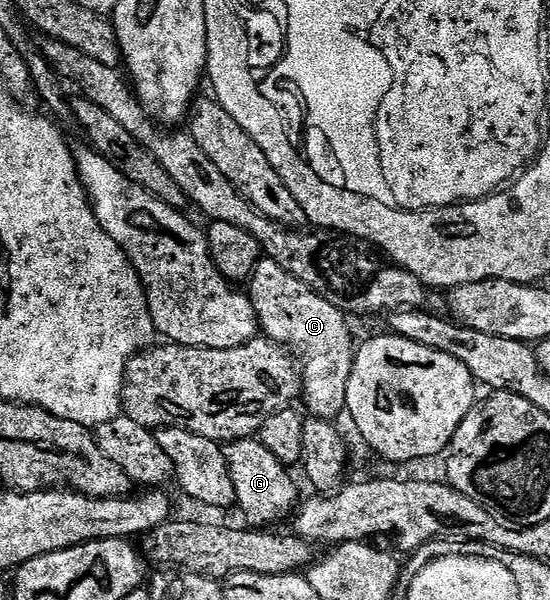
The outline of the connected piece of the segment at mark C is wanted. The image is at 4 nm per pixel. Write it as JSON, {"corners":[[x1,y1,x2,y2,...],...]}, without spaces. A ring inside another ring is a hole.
{"corners":[[266,258,259,261,250,278,249,295,255,307,255,313,259,316,262,335,307,359,307,365,304,363,301,368,301,400,307,403,309,410,307,412,312,417,323,420,334,421,335,416,342,417,347,407,349,374,353,370,357,348,356,341,351,341,351,328,347,325,348,317,337,306,333,306,333,302,329,302,325,296,309,290,309,286,305,286,301,278,293,278,289,270,283,270,277,262]]}

